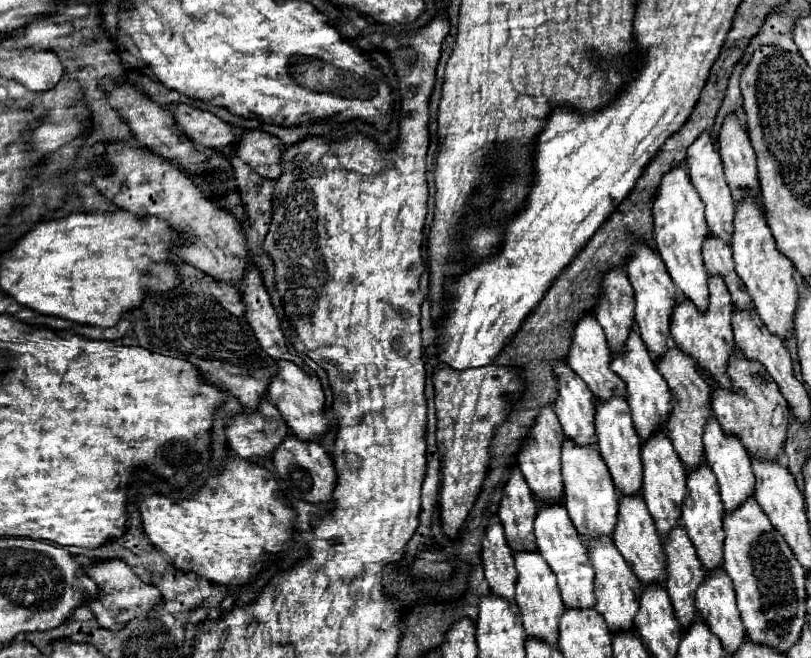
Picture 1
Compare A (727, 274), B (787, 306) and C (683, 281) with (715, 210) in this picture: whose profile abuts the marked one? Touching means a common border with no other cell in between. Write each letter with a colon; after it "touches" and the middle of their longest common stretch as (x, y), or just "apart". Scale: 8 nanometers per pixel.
A: touches (719, 237)
B: touches (732, 222)
C: touches (699, 196)

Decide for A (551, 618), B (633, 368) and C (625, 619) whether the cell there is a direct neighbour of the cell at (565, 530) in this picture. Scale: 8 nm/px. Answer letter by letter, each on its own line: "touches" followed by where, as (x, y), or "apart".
A: touches (555, 576)
B: apart
C: touches (593, 571)

